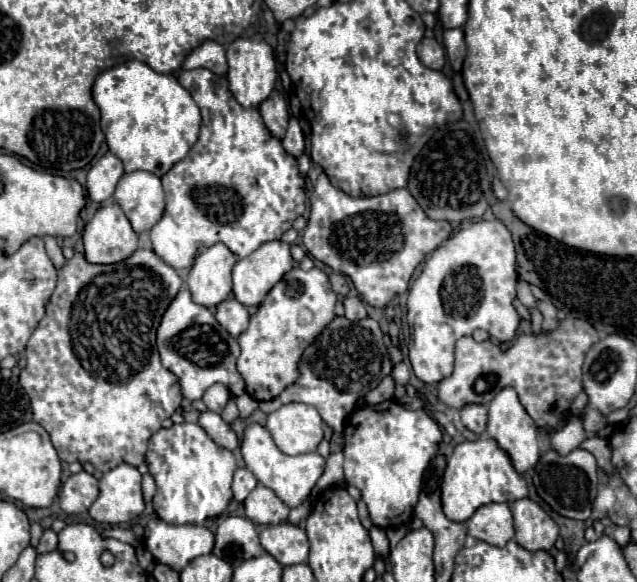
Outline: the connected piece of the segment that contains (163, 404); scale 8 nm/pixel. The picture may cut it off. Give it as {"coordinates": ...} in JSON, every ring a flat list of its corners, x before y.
{"coordinates":[[139,248,135,250,129,258,117,262,117,264,89,264,85,260,85,256,81,252,75,252,71,260,65,262,63,268,57,270,59,278,57,278,57,288,51,294,51,300,45,308,45,316,39,322,37,330,33,332,33,336,27,342,25,348,25,358,27,358,27,366,21,370,19,374,19,384,21,388,27,392,29,400,31,400,31,408,33,408,33,420,37,424,41,424,49,436,53,446,59,452,59,458,65,462,91,462,95,468,99,470,111,470,115,466,119,466,121,462,131,462,131,466,139,466,145,460,145,452,147,452,147,442,149,438,161,428,161,422,165,418,171,418,171,414,181,406,183,394,181,394,181,386,179,380,173,372,169,372,167,368,163,368,161,360,159,360,159,352,155,346,155,332,157,326,161,324,161,316,165,314,167,306,171,304,171,300,177,296,177,292,183,286,181,276,177,274,175,268,171,268,169,264,165,264,153,250,149,248]]}

